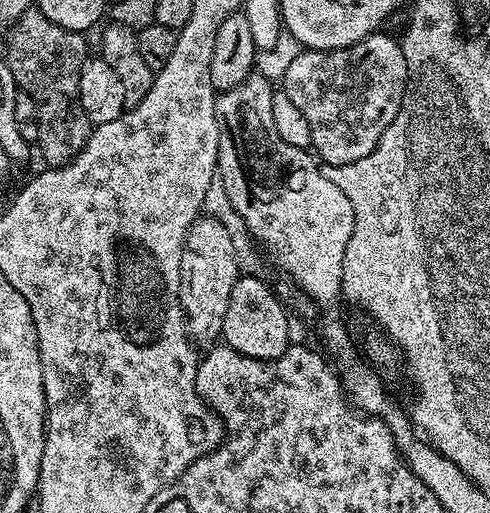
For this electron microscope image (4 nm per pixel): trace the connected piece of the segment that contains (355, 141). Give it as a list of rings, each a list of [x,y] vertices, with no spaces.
[[[386,31],[369,33],[355,45],[343,49],[302,49],[298,52],[280,80],[280,89],[303,112],[304,119],[308,119],[308,131],[312,131],[310,143],[313,152],[326,165],[356,163],[356,159],[364,159],[364,155],[371,153],[380,143],[384,127],[388,127],[388,123],[396,118],[398,98],[405,77],[404,61],[401,40],[397,36],[389,37]]]

